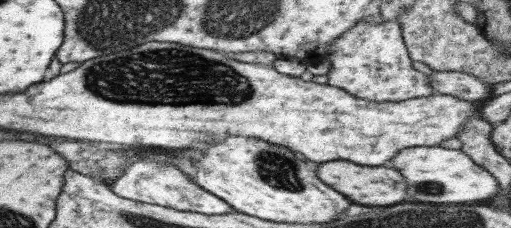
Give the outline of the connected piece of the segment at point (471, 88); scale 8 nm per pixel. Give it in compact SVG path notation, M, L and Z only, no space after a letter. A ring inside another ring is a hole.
M435 71L427 78L429 78L431 88L437 94L450 95L467 101L490 98L488 96L490 86L481 82L478 78L465 73Z

